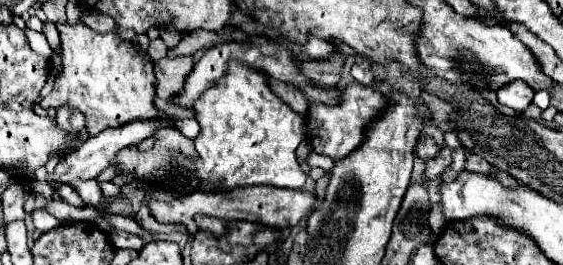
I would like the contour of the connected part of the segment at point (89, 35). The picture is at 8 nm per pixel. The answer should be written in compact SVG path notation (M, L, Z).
M78 22L76 26L58 24L62 38L62 72L54 80L54 90L40 102L50 112L62 106L76 108L86 118L88 136L98 136L106 128L118 128L134 120L162 120L172 124L172 116L164 116L156 106L154 64L148 56L134 50L130 42L120 42L116 32L98 34Z

